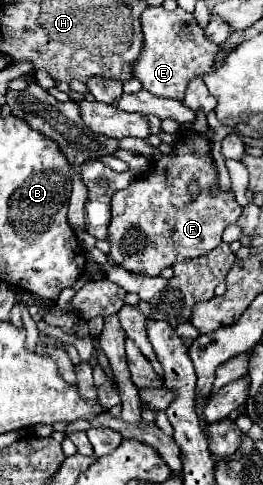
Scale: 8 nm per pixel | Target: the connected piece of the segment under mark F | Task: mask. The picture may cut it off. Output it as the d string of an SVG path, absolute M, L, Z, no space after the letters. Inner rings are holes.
M183 130L171 148L169 154L163 154L157 160L151 160L147 172L135 178L125 190L117 190L111 198L111 224L107 228L107 242L111 246L109 256L121 268L131 274L145 274L145 276L159 276L163 268L173 266L175 262L187 258L199 258L209 254L215 246L221 244L223 230L237 222L243 208L237 204L233 190L221 190L217 172L211 158L211 144L209 140L193 130ZM189 186L199 186L199 196L189 192Z

